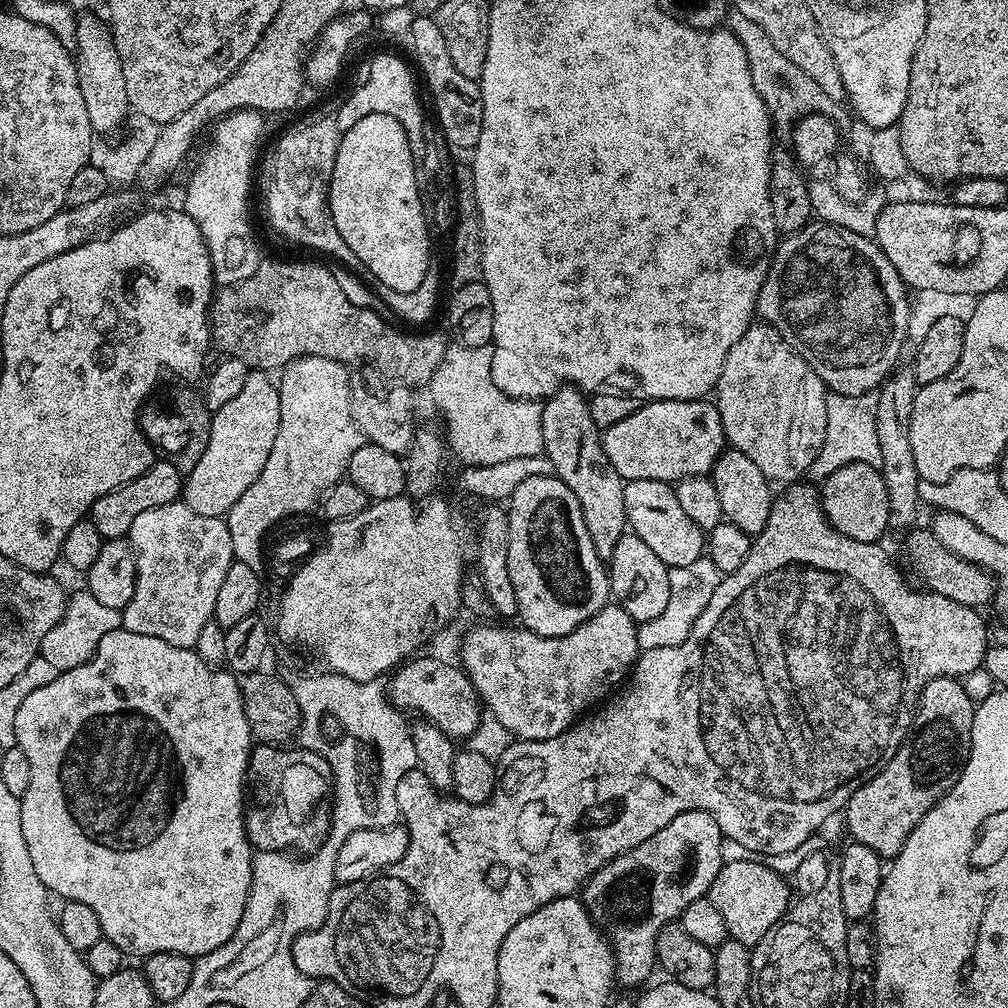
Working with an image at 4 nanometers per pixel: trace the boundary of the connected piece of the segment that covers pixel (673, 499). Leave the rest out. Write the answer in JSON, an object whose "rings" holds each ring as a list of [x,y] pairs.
{"rings":[[[630,480],[624,486],[624,518],[635,536],[642,538],[669,569],[690,566],[706,552],[706,536],[690,518],[686,518],[678,503],[676,489],[662,480]]]}

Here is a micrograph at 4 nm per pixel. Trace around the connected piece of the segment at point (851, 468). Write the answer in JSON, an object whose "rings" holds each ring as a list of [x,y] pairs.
{"rings":[[[854,462],[834,470],[819,485],[818,503],[831,528],[846,538],[874,544],[881,539],[879,536],[884,530],[889,529],[890,502],[883,474],[877,466]]]}

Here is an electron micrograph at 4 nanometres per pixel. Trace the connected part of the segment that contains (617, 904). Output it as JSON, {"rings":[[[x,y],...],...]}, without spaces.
{"rings":[[[683,812],[674,822],[662,826],[658,834],[646,838],[634,850],[615,856],[609,864],[603,864],[591,873],[582,885],[582,903],[588,916],[612,945],[612,955],[616,957],[615,979],[626,987],[640,984],[653,971],[657,971],[656,939],[662,926],[679,921],[682,910],[698,898],[707,896],[708,887],[714,882],[724,852],[720,848],[720,827],[709,812]]]}

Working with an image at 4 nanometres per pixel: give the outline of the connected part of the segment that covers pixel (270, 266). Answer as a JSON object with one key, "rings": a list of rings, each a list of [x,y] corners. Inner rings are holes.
{"rings":[[[261,259],[260,265],[244,281],[225,284],[215,289],[210,309],[210,340],[217,349],[222,350],[225,357],[246,362],[252,370],[283,369],[301,356],[321,356],[338,360],[345,366],[370,366],[370,358],[362,358],[362,354],[370,354],[376,350],[376,334],[385,320],[374,310],[359,308],[350,302],[338,286],[331,267],[328,264],[315,264],[312,260],[268,260]],[[312,328],[316,328],[316,344],[308,340],[312,336]]]}

